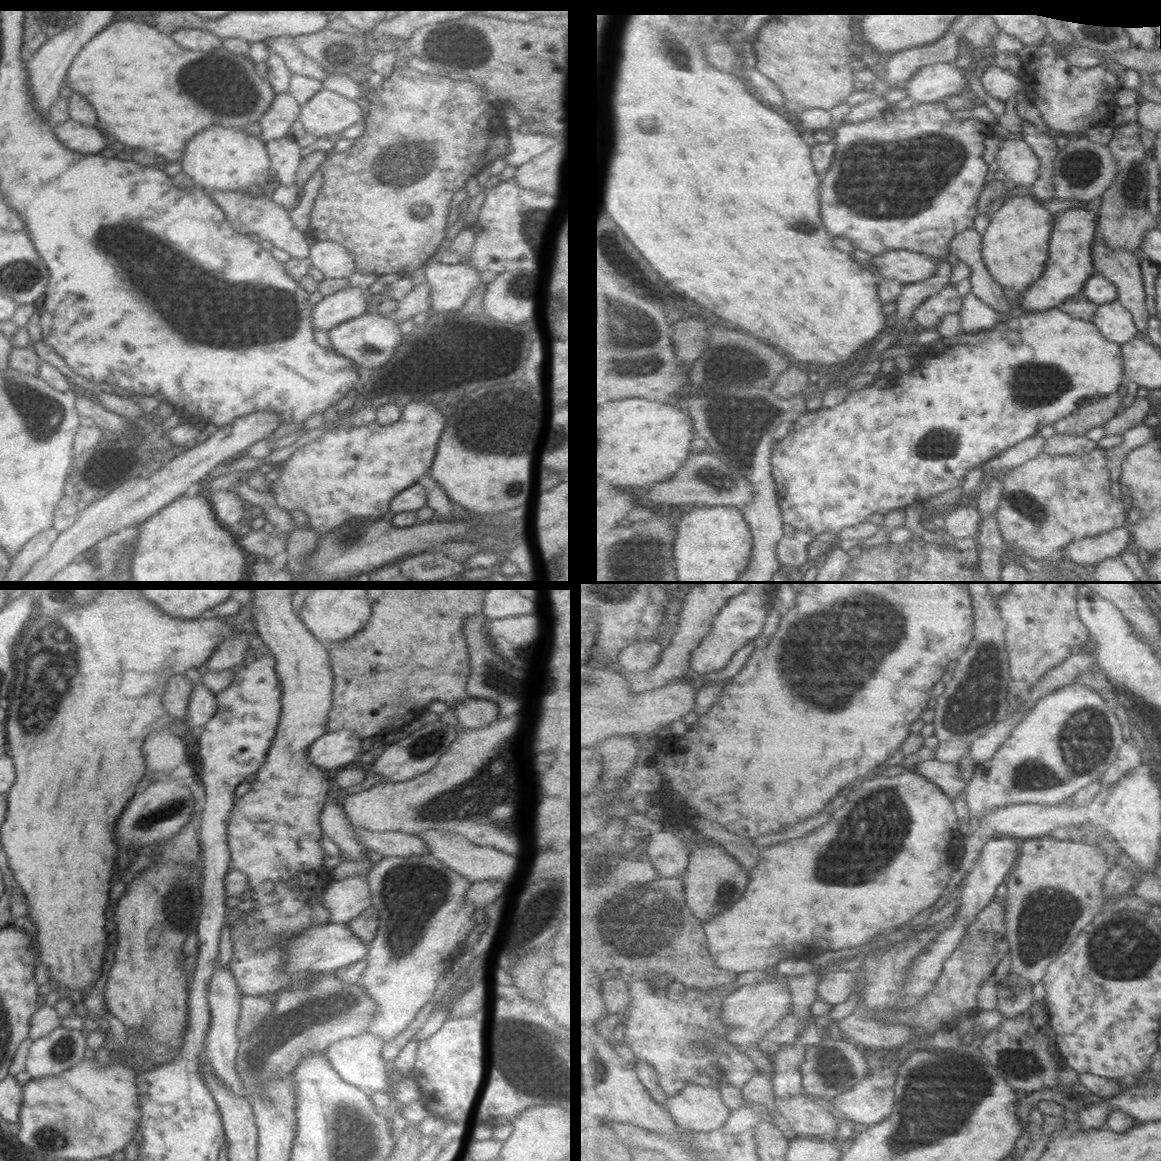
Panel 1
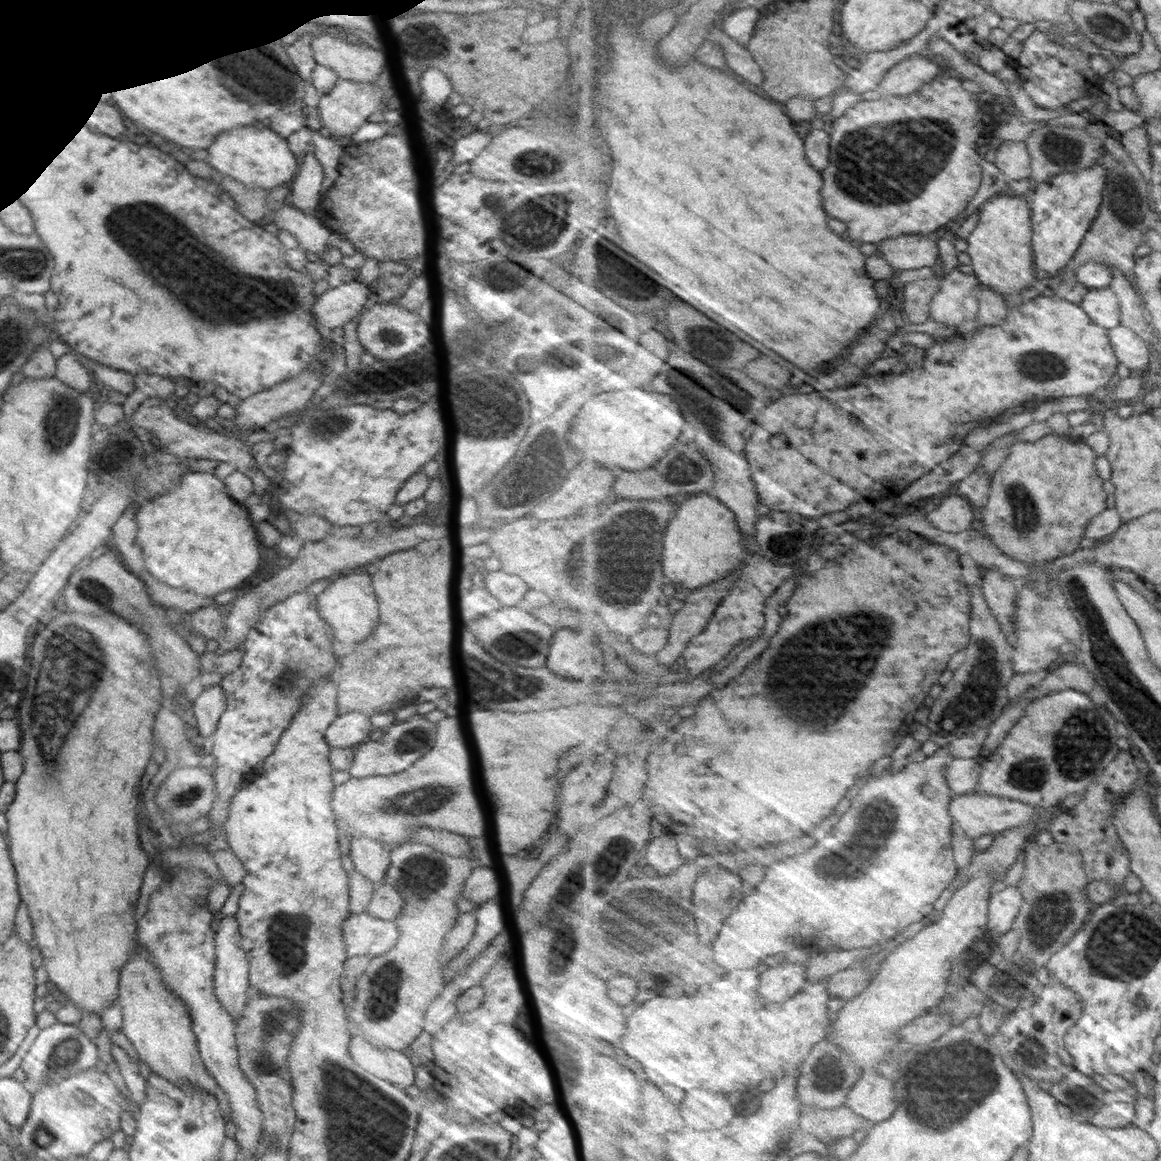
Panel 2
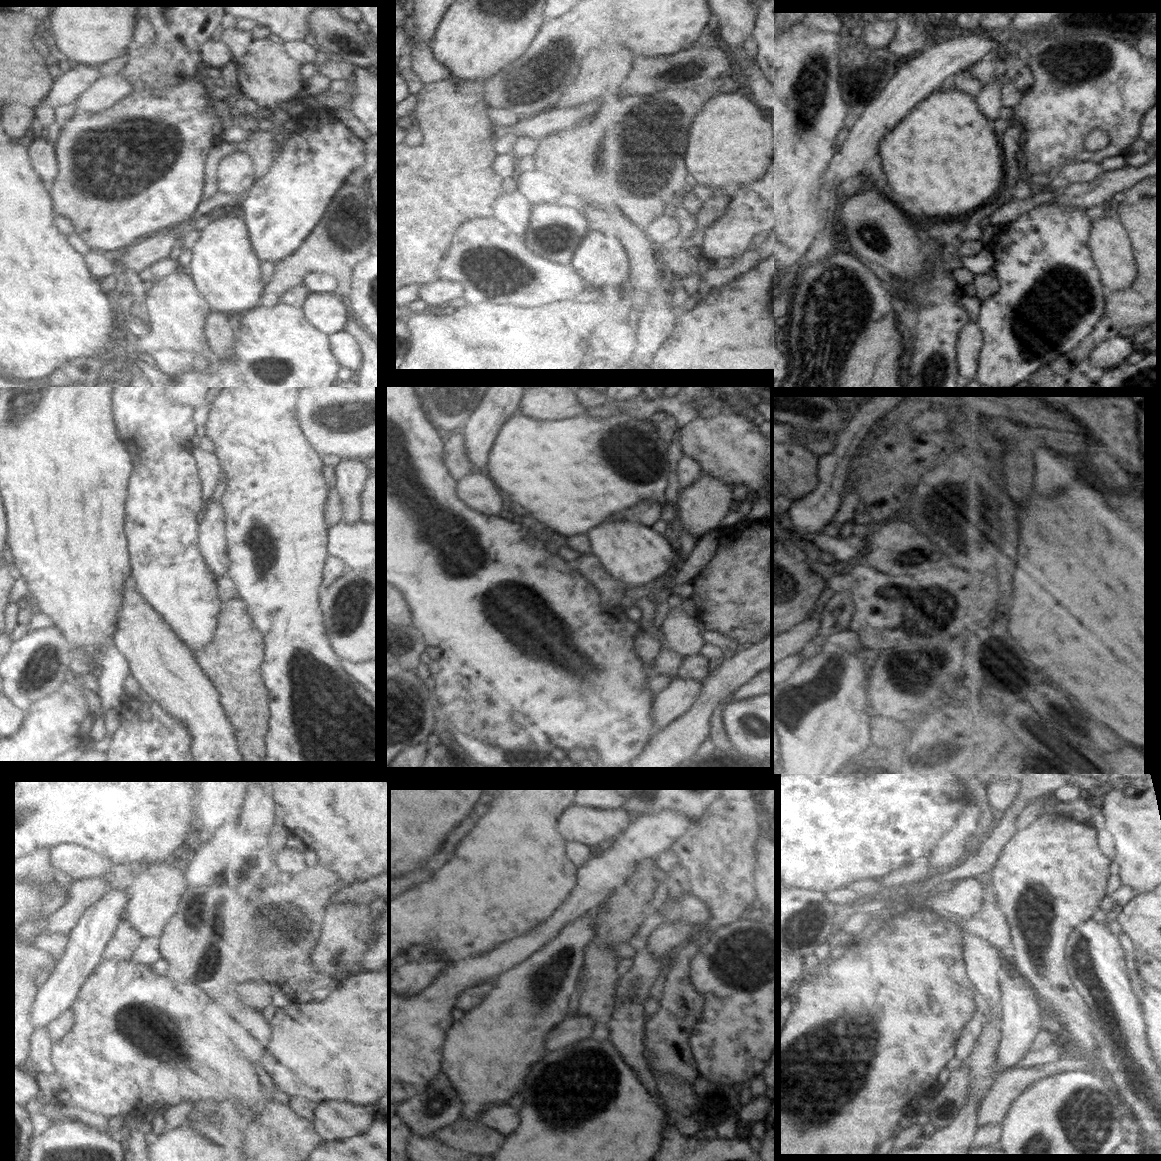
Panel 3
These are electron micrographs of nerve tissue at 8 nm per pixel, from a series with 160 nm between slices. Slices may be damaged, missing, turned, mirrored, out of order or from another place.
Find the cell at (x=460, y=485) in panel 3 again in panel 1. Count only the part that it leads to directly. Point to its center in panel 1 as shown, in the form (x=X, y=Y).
(x=75, y=138)

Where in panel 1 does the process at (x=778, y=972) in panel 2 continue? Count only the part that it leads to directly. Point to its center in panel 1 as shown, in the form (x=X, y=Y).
(x=751, y=1012)

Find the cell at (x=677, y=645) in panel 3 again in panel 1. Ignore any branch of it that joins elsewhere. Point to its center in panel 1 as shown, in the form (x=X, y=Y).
(x=257, y=217)

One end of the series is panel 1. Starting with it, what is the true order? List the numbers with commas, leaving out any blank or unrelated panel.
1, 2, 3

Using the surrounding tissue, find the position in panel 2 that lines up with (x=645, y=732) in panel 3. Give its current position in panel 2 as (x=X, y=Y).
(x=277, y=349)

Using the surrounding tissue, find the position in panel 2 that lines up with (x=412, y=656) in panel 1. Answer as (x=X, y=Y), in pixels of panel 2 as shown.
(x=417, y=642)

